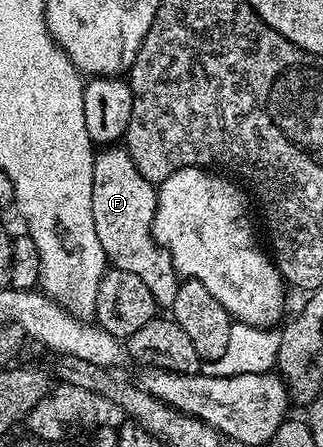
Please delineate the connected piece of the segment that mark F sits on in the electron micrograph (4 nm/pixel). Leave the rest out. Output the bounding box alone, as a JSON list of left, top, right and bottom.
[91,147,181,307]

